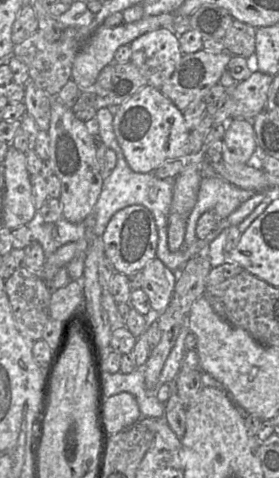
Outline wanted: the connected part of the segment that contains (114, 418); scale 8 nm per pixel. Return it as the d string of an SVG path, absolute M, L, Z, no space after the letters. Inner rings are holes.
M121 392L105 399L104 423L110 434L123 431L142 418L136 398L128 392Z

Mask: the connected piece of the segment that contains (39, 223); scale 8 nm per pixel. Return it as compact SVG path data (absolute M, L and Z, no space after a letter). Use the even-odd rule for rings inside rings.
M38 211L27 227L33 240L42 246L46 257L67 243L76 243L87 238L87 228L84 223L72 223L65 218L47 221Z

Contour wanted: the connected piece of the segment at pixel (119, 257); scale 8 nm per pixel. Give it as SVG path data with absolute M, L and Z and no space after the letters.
M132 205L117 211L100 238L104 254L113 268L127 276L142 271L149 261L156 258L159 236L155 218L152 212L142 205Z

